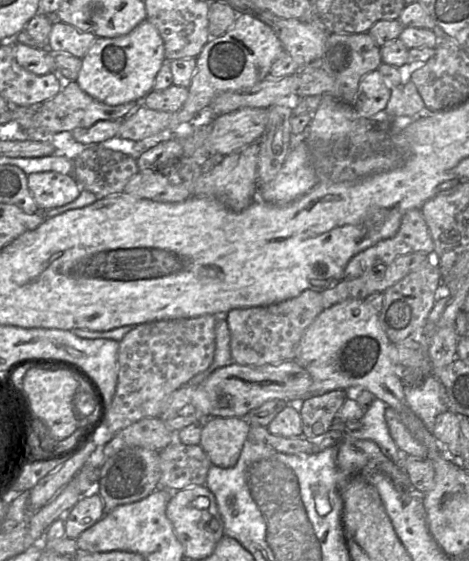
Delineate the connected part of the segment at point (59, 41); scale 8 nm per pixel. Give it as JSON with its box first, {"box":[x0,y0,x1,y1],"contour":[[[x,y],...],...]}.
{"box":[47,21,96,59],"contour":[[[52,21],[47,49],[82,59],[96,39],[92,33],[79,31],[62,21]]]}

